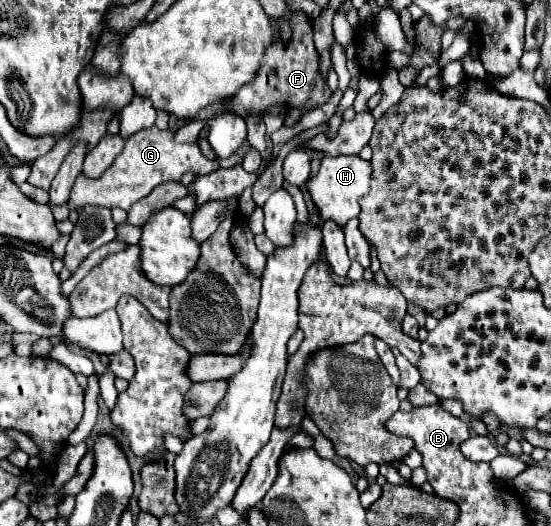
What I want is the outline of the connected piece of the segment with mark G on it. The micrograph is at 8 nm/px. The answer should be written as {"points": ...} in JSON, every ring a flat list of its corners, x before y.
{"points":[[157,127,141,129,139,133,131,135,125,143,123,153,113,161,113,165,97,179,89,179,85,173,79,173,75,185,71,189,69,209,77,209,83,205,101,205,101,207,121,207,131,209,131,205,143,197,147,197,159,183,163,181,179,181,183,173,195,171,197,175,211,173,219,167,217,161,211,161,201,155,199,145,179,145,173,141,171,131,159,131]]}

